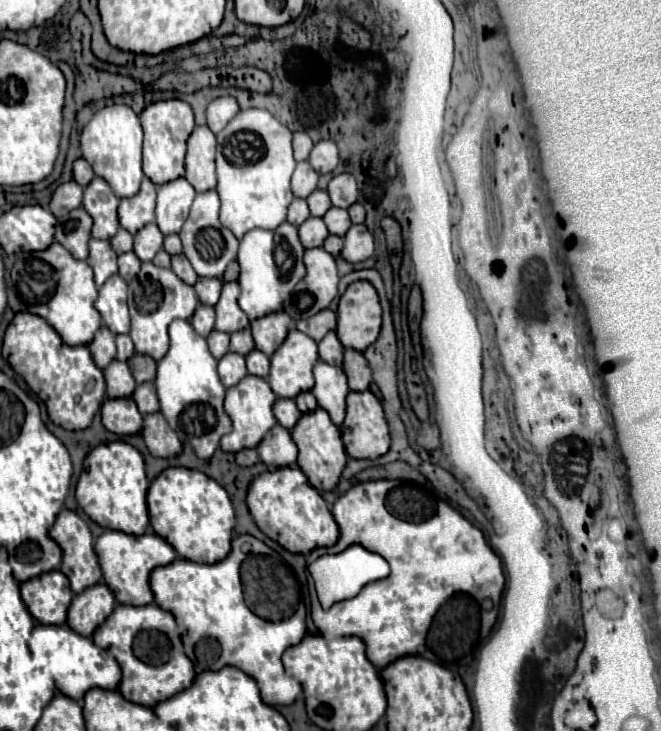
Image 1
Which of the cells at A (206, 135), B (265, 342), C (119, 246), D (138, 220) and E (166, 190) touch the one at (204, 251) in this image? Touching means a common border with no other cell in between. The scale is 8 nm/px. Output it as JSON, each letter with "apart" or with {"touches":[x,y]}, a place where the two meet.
{"A":{"touches":[206,190]},"B":"apart","C":"apart","D":"apart","E":{"touches":[188,212]}}

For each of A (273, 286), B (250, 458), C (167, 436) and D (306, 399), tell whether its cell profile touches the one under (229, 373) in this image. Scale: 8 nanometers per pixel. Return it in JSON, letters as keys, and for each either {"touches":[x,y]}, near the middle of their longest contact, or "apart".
{"A":"apart","B":"apart","C":"apart","D":"apart"}

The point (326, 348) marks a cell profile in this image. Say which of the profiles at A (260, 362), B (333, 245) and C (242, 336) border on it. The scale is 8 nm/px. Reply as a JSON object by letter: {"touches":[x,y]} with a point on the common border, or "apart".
{"A":"apart","B":"apart","C":"apart"}

